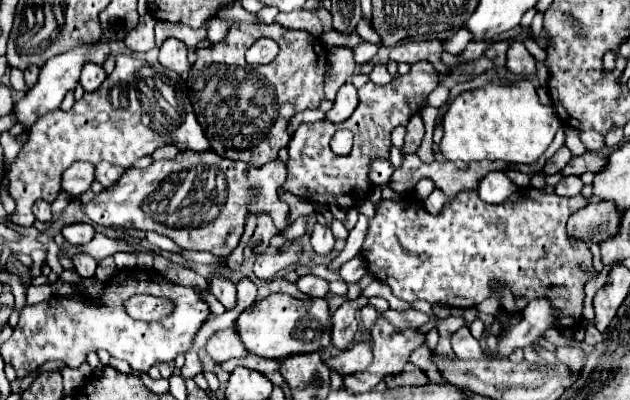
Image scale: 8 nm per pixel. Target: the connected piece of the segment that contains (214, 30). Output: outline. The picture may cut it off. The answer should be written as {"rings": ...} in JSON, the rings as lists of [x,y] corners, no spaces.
{"rings":[[[213,17],[208,21],[208,36],[207,38],[212,44],[220,42],[226,36],[230,26],[233,24],[232,20],[222,20]]]}

